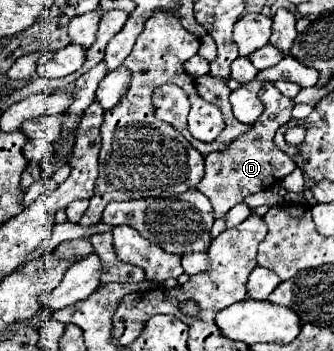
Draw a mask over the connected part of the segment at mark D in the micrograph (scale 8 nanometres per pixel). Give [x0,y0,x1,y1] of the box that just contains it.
[197,83,297,217]

